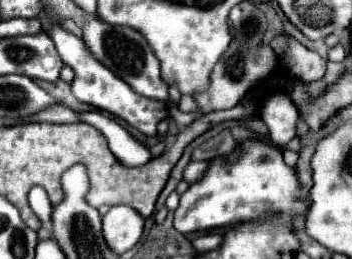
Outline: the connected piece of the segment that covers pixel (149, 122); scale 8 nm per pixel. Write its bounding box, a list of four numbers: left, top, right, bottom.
[41,18,169,136]

